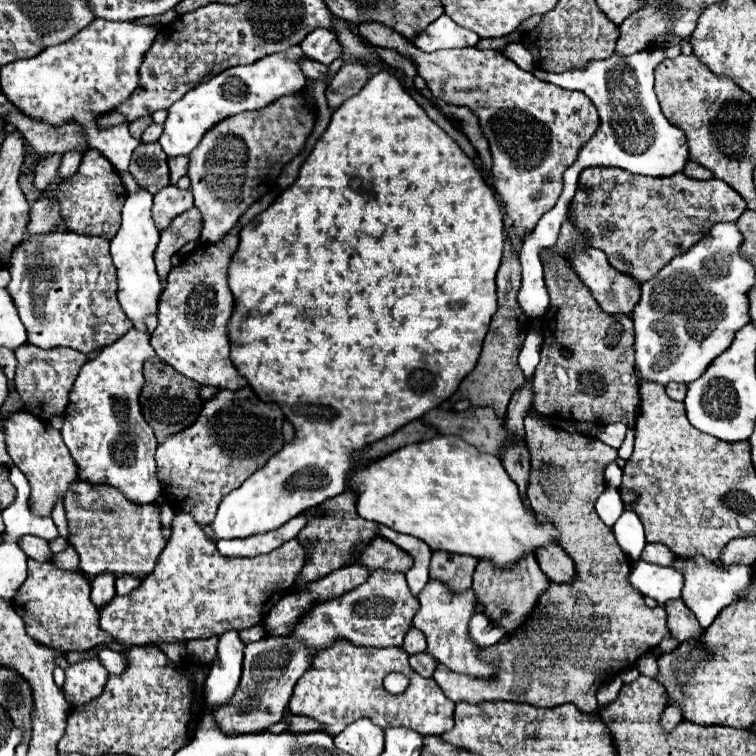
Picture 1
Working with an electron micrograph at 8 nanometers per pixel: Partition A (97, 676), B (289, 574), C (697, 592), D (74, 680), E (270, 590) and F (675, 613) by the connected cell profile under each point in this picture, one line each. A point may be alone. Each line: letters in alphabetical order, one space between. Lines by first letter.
A D
B E
C
F

